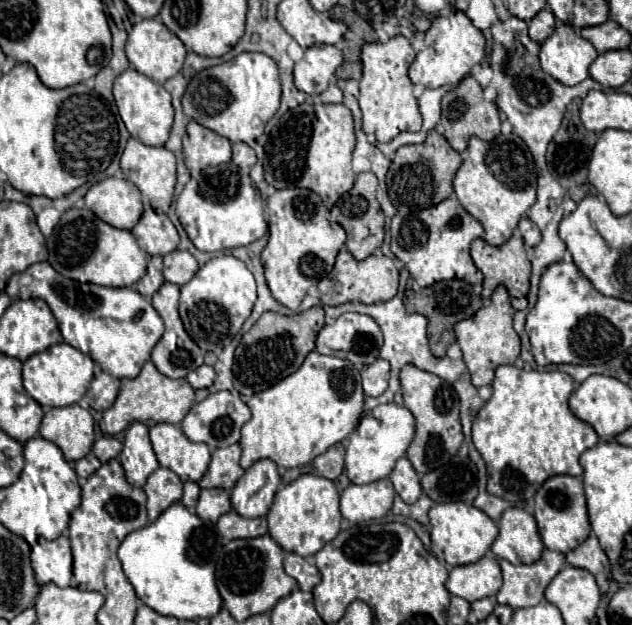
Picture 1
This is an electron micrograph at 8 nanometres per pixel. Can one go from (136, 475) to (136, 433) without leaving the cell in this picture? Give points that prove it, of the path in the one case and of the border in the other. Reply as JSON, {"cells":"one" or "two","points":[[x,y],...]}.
{"cells":"one","points":[[138,475],[138,462]]}

